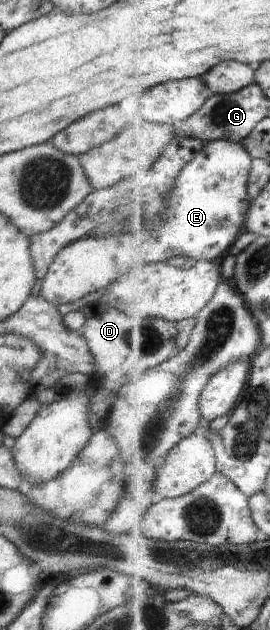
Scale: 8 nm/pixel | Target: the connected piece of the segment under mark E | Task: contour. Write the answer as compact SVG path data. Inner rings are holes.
M214 140L208 143L179 176L177 187L171 196L171 207L166 209L167 221L158 229L158 241L144 241L144 237L142 241L138 241L135 236L129 234L112 236L102 233L100 237L82 237L66 245L54 257L40 287L41 297L57 308L62 304L74 303L85 295L96 293L98 289L107 288L122 274L136 267L144 269L148 264L167 262L181 256L198 261L224 259L237 244L242 232L247 230L247 216L252 205L249 184L253 173L253 162L252 153L242 142Z

